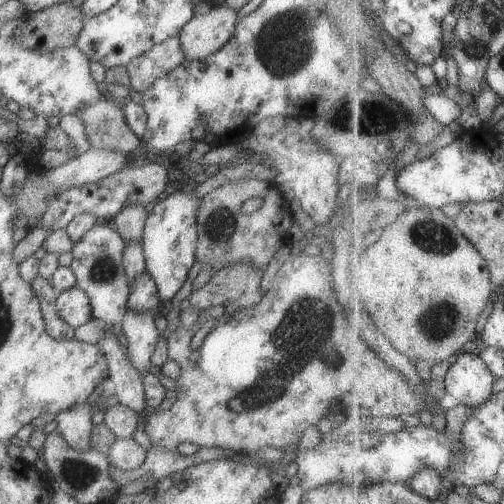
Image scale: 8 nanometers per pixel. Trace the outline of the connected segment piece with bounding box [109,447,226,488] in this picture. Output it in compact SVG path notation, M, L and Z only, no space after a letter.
M153 447L147 451L145 461L131 471L123 471L115 466L109 468L109 475L120 488L139 478L156 478L157 481L176 472L186 472L204 461L224 458L226 452L218 447L200 447L192 455L183 455L178 451Z

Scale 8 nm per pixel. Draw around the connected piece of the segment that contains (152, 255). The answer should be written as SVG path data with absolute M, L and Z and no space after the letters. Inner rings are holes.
M178 189L165 200L159 201L149 212L143 234L143 253L147 273L157 286L157 293L162 301L171 298L183 288L188 280L188 271L196 262L195 250L199 237L197 212L202 196Z

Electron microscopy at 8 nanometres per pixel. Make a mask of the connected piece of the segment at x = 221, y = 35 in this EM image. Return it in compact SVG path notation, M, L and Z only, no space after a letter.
M225 4L213 5L206 13L192 17L180 31L178 36L185 59L206 59L210 53L220 50L235 34L238 12L228 8Z

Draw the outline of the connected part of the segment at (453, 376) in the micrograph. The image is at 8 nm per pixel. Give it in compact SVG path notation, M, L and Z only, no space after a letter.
M464 352L447 372L446 389L460 403L477 408L494 394L497 378L482 356Z

